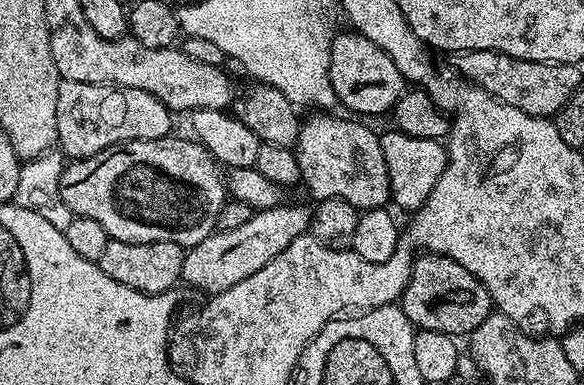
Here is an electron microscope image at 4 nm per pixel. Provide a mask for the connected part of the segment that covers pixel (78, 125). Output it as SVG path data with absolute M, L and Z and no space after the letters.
M62 80L56 94L57 147L71 161L100 154L100 150L125 140L155 140L171 135L172 113L144 90L116 88L113 84L89 84Z

